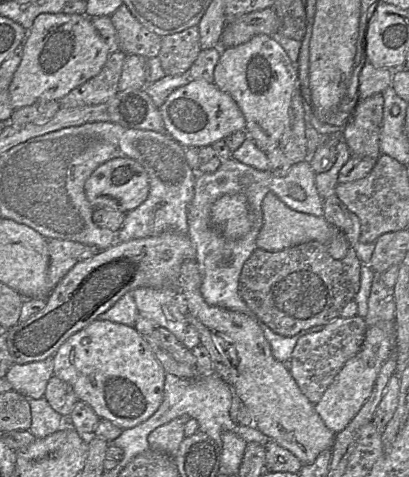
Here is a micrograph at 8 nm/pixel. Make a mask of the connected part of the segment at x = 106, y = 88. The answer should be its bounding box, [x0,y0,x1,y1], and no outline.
[59,52,127,108]

